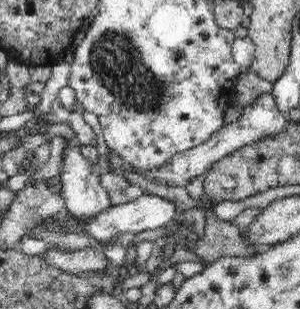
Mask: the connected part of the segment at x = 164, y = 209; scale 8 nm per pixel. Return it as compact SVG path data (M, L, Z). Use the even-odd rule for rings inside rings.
M145 194L135 201L113 206L97 221L86 225L89 234L108 239L120 232L139 232L165 226L174 217L173 203L159 196Z

